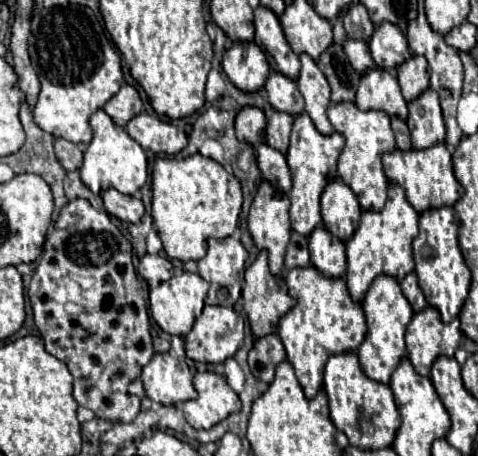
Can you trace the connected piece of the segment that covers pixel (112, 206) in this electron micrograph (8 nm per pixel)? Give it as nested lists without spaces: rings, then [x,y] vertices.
[[[106,189],[102,193],[102,199],[104,199],[104,209],[126,223],[138,223],[140,217],[144,215],[142,201],[132,195],[122,195],[116,189]]]

